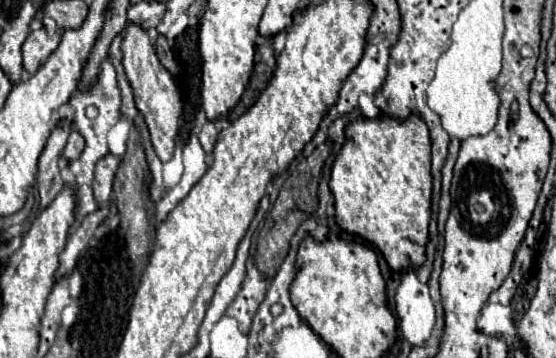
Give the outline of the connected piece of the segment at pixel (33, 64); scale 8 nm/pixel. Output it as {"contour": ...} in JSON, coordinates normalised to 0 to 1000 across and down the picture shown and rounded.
{"contour":[[[79,75],[54,87],[54,98],[47,103],[47,115],[40,126],[43,198],[61,204],[90,159],[90,148],[104,131],[108,103],[112,103],[112,87],[101,87],[97,98],[86,98],[86,87]]]}

